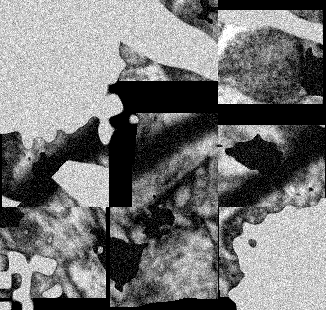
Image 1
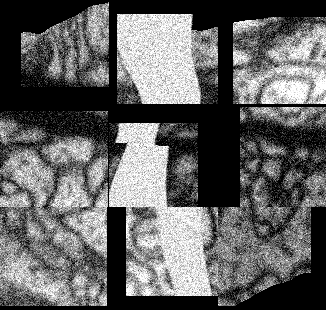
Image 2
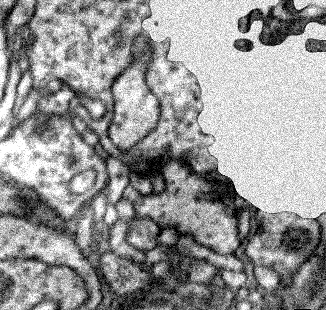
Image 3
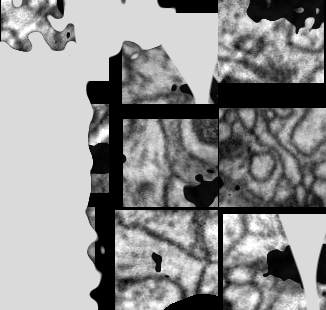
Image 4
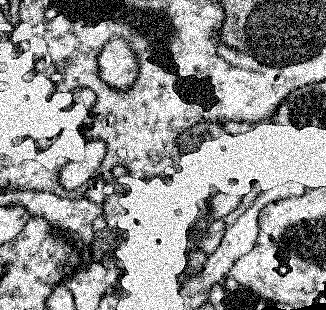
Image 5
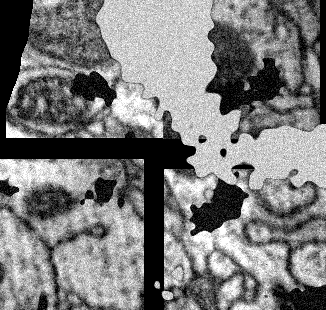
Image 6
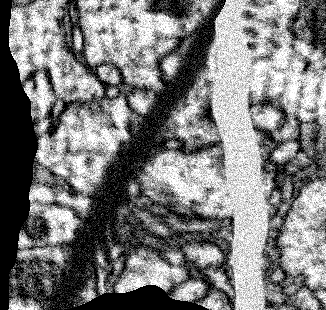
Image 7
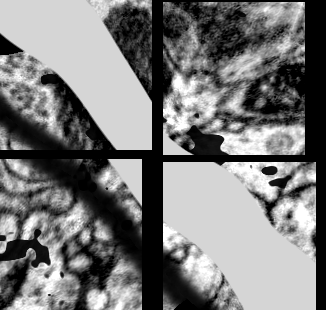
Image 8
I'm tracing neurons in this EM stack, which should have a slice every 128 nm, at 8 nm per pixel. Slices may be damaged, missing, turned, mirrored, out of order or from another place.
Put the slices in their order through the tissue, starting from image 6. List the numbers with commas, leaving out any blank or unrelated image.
6, 8, 1, 5, 7, 3, 4, 2

